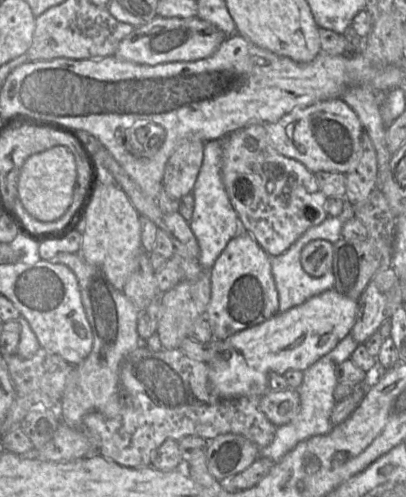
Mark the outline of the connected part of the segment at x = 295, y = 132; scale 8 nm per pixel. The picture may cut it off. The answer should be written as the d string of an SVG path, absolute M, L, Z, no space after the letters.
M342 99L319 101L292 110L275 123L264 124L272 146L283 156L302 163L310 172L352 172L360 159L363 126L355 111Z

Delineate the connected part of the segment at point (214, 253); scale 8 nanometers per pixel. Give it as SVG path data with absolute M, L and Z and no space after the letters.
M223 139L204 143L203 161L194 188L194 211L189 226L197 239L200 254L198 262L203 270L210 270L216 259L222 253L227 243L241 230L238 215L226 193L222 175Z

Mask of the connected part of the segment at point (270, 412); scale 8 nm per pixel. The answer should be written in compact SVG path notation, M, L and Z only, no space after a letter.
M296 389L268 390L260 400L260 409L276 427L290 423L300 411L300 396Z

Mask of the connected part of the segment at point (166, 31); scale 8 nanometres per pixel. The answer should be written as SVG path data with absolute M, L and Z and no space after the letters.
M157 15L125 37L114 55L125 61L149 66L170 62L190 62L208 58L226 39L227 35L224 32L198 16L164 18Z

